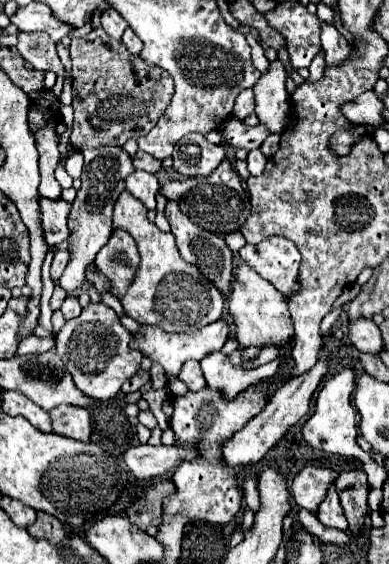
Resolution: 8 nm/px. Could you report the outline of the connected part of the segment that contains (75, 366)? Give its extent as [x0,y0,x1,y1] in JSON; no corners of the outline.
[56,303,140,399]

